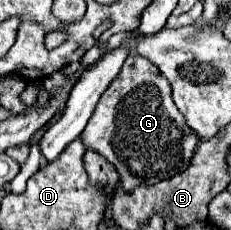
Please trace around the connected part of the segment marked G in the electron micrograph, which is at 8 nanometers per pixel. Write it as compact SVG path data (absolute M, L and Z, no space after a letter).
M128 57L124 61L82 133L82 143L116 167L128 195L140 185L154 185L182 173L190 165L200 141L174 105L166 77L144 57Z

